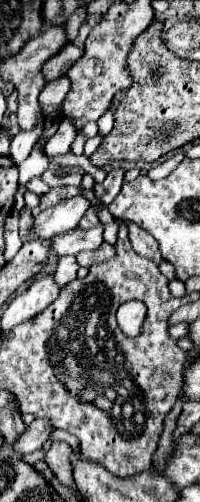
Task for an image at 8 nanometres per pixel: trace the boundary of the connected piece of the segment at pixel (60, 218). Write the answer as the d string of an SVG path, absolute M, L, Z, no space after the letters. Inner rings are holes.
M82 194L58 202L58 206L52 206L50 210L38 214L38 218L34 220L34 236L46 240L54 234L76 228L88 208L90 208L90 200L84 198Z

